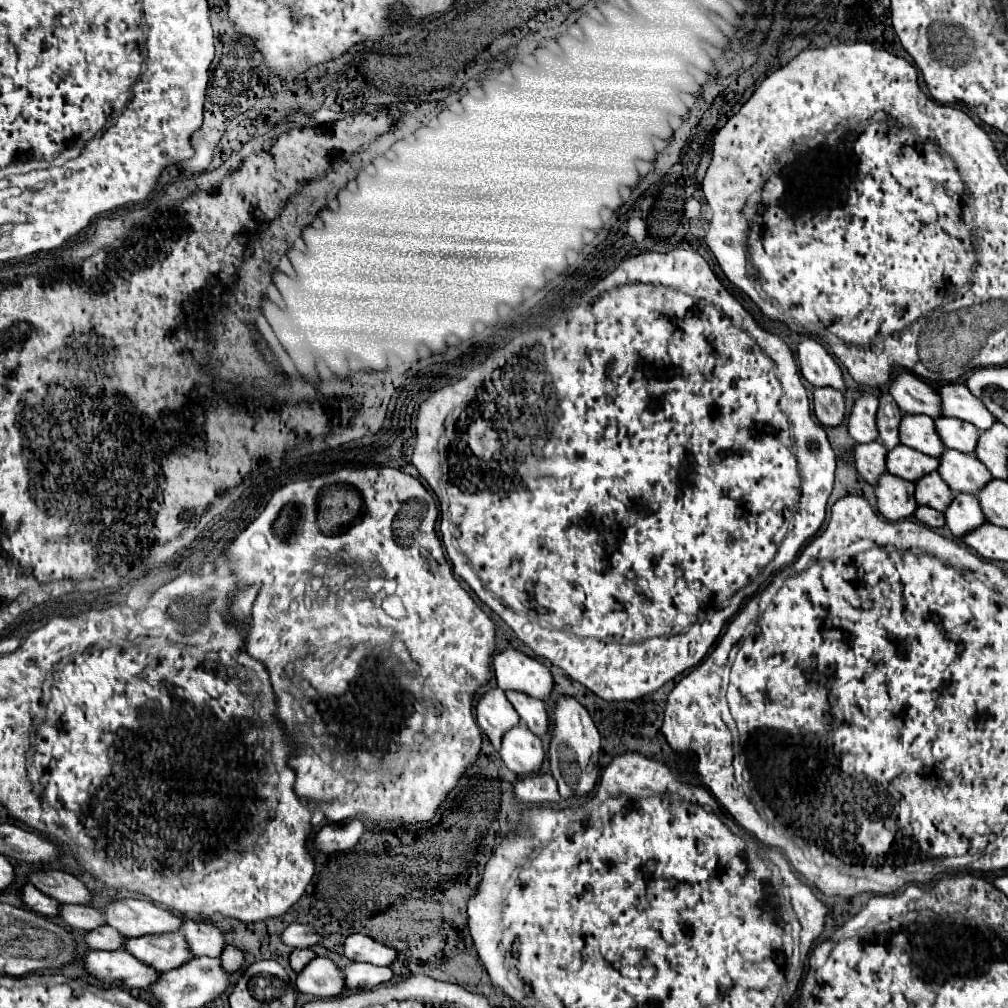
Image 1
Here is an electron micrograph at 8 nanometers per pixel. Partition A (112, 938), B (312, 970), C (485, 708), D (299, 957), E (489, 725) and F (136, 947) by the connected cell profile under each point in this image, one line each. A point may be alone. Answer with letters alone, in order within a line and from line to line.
A
B
C E
D
F

